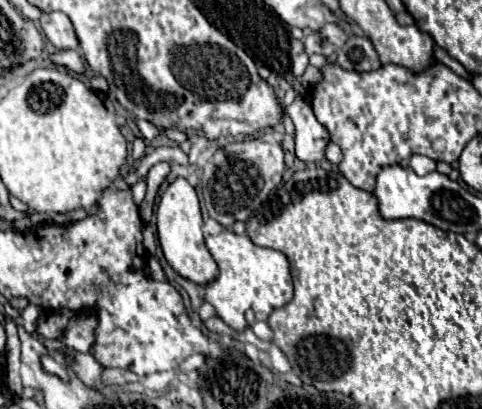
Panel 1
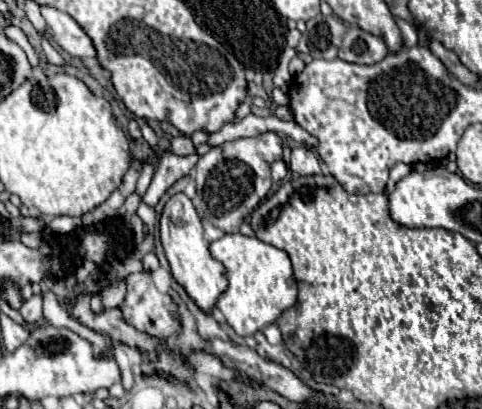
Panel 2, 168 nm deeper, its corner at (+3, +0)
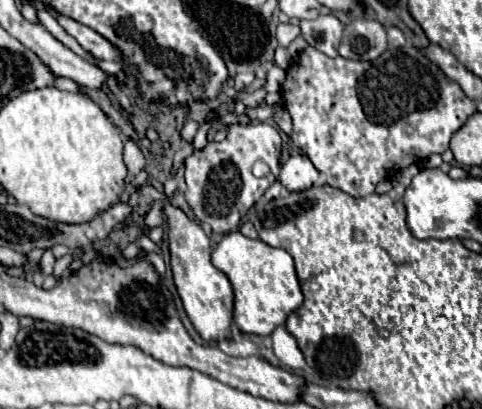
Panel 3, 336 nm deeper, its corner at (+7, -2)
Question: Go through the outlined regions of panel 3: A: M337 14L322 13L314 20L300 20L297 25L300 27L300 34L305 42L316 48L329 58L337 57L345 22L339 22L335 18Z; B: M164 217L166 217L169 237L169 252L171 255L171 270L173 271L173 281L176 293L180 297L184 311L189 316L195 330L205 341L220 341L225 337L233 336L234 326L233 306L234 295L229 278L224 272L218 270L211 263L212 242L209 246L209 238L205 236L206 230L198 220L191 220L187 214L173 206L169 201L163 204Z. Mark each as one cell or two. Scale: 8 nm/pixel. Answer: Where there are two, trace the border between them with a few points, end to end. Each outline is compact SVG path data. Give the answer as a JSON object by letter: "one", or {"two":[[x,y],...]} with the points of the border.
{"A":"one","B":"one"}

